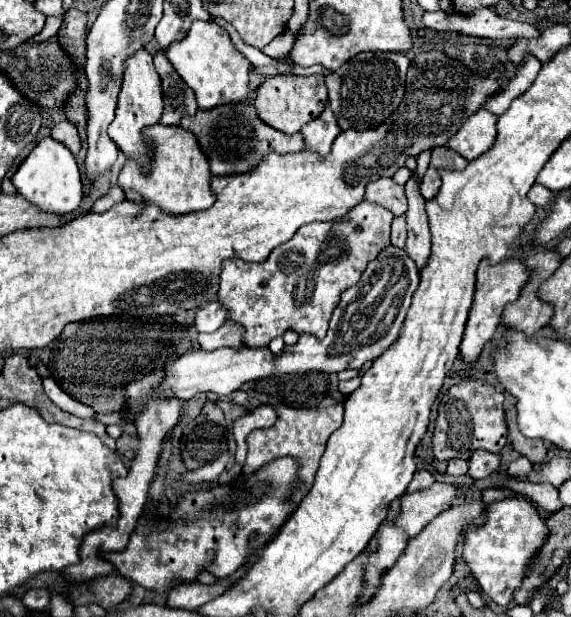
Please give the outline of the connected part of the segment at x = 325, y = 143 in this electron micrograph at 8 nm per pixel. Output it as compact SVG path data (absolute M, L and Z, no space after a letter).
M328 103L324 107L324 111L312 123L306 123L302 127L300 133L304 135L306 149L314 149L320 155L328 155L330 153L330 147L332 147L334 139L338 137L340 127L338 127L336 117L332 115L332 109L328 107Z

